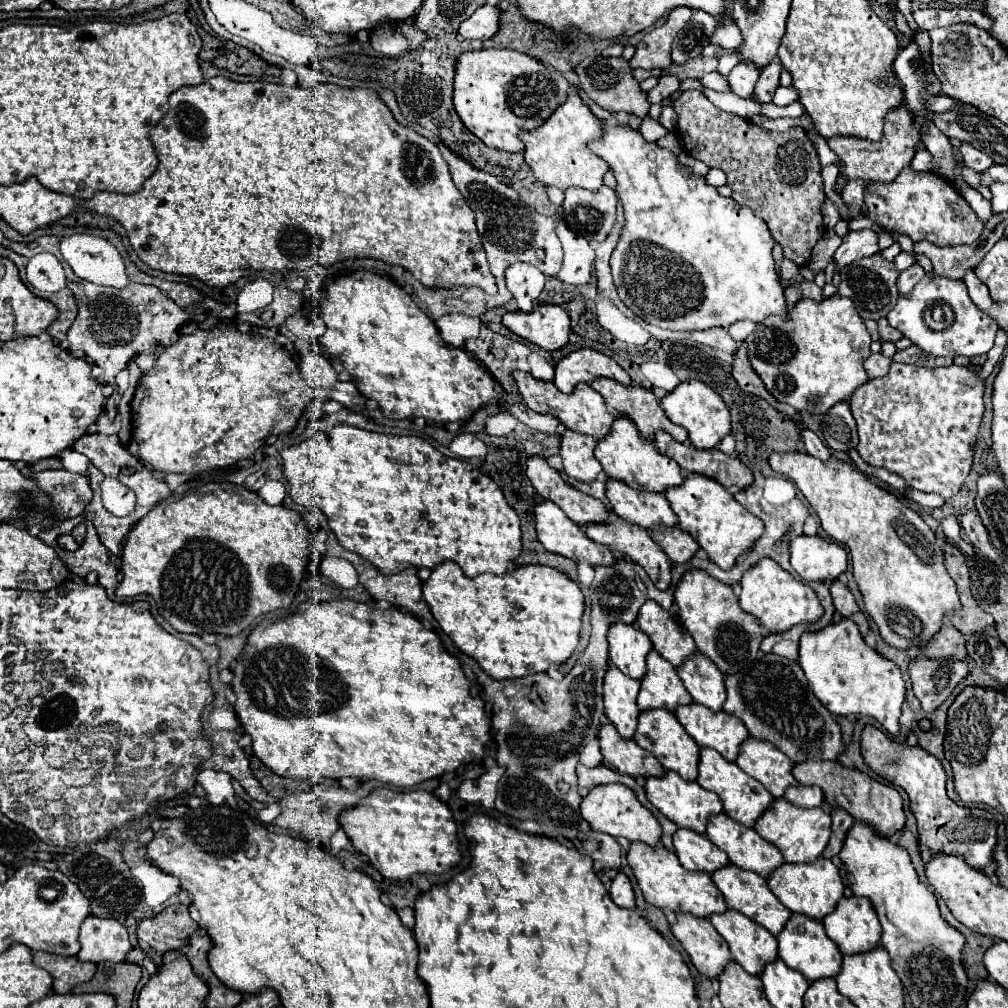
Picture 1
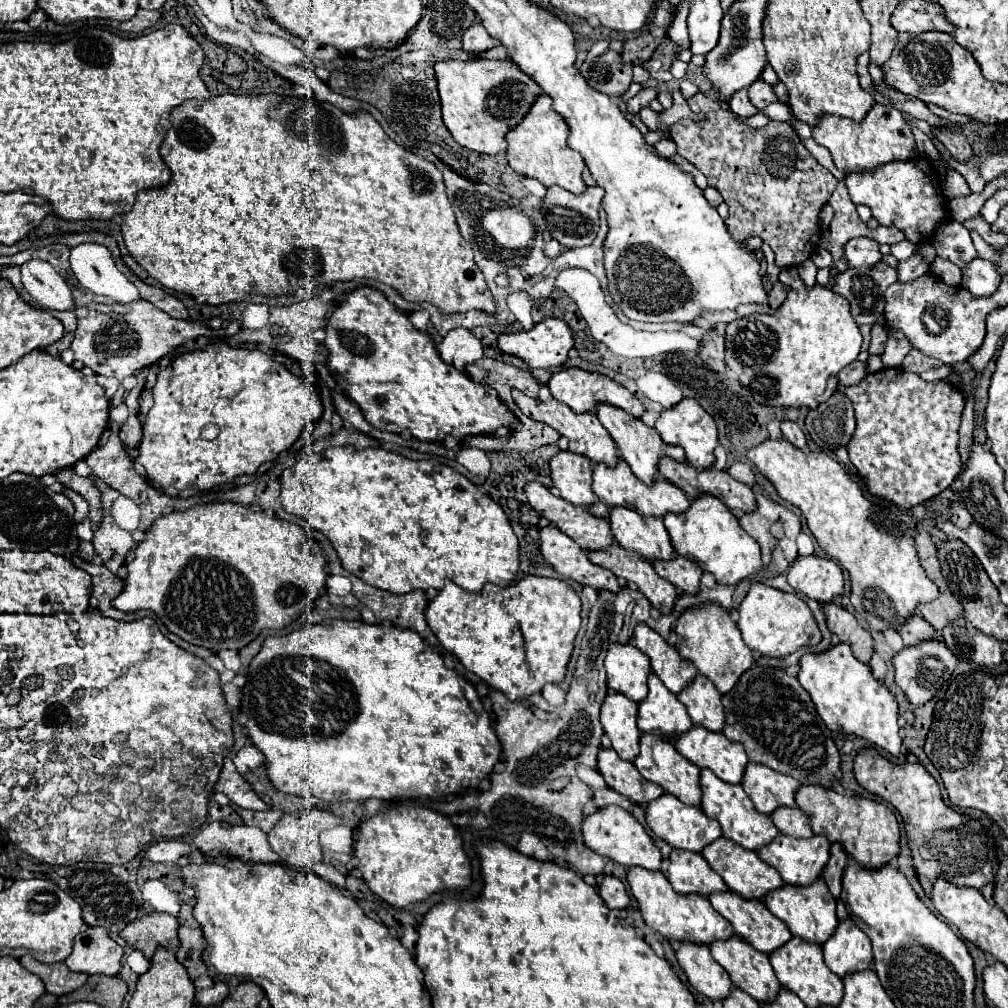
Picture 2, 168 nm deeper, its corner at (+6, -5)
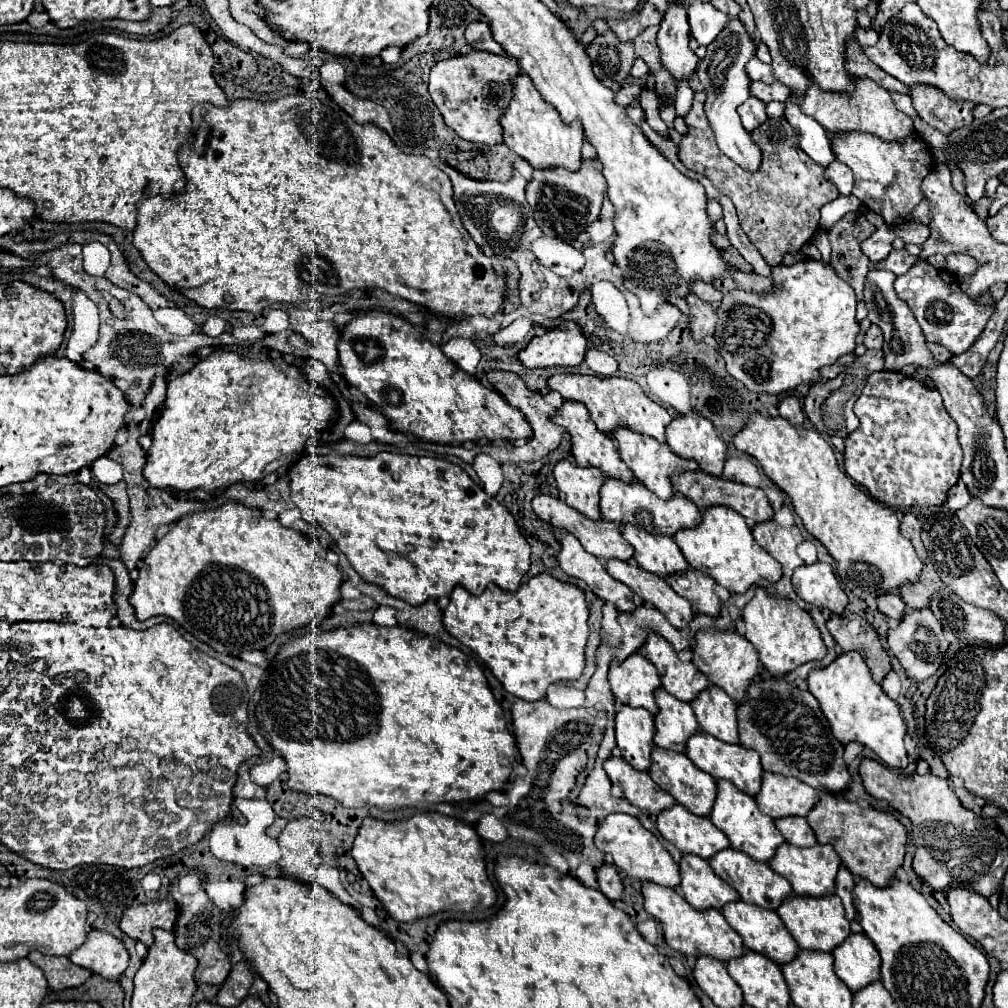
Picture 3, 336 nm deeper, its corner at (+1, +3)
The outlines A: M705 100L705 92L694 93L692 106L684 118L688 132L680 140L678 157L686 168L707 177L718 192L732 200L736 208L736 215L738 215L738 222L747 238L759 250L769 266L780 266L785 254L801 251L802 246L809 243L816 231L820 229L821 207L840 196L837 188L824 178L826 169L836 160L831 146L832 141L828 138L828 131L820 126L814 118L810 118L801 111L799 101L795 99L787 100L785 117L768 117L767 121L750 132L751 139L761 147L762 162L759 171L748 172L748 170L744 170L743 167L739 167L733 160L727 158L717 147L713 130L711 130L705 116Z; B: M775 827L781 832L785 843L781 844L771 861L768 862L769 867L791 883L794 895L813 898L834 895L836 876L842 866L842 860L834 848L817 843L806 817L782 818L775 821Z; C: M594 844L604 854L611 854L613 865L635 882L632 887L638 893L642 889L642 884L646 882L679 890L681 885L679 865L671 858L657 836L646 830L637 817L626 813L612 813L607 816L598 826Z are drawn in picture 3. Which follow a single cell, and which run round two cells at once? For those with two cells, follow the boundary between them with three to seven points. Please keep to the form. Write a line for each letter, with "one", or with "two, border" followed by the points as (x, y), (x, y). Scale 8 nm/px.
A: two, border (785, 116), (786, 121), (797, 137), (798, 145), (825, 169)
B: two, border (785, 843), (791, 843), (799, 847), (809, 847), (817, 843)
C: one

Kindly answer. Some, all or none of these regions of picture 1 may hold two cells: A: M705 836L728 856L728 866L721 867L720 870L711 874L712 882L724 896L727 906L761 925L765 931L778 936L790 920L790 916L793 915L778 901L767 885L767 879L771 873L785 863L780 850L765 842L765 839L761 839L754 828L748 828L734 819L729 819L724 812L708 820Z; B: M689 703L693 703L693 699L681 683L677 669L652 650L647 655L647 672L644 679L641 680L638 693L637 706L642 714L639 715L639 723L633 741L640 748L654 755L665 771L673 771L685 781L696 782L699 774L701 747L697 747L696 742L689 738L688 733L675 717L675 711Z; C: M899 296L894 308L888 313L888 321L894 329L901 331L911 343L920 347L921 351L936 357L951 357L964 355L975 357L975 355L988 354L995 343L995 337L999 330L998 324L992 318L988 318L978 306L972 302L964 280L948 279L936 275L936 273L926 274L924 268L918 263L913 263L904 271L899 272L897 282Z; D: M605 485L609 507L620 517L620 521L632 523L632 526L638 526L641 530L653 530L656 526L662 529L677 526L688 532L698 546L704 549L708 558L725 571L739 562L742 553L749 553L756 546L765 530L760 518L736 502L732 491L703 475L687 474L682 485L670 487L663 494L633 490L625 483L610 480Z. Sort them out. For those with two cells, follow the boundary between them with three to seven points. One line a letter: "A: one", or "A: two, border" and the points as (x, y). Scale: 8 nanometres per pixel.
A: two, border (729, 864), (731, 863), (739, 869), (751, 870), (766, 879)
B: two, border (642, 713), (651, 709), (664, 709), (674, 714)
C: two, border (927, 274), (911, 290), (899, 294)
D: two, border (662, 494), (676, 516), (677, 525)

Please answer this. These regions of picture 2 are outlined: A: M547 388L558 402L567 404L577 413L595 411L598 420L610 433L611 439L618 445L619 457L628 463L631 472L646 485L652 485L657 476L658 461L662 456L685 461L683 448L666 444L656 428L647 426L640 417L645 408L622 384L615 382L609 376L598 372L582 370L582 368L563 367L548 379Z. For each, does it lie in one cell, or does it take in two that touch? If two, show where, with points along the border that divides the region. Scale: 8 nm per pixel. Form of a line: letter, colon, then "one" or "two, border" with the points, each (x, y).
A: two, border (595, 410), (594, 407), (599, 402), (612, 403), (639, 419)

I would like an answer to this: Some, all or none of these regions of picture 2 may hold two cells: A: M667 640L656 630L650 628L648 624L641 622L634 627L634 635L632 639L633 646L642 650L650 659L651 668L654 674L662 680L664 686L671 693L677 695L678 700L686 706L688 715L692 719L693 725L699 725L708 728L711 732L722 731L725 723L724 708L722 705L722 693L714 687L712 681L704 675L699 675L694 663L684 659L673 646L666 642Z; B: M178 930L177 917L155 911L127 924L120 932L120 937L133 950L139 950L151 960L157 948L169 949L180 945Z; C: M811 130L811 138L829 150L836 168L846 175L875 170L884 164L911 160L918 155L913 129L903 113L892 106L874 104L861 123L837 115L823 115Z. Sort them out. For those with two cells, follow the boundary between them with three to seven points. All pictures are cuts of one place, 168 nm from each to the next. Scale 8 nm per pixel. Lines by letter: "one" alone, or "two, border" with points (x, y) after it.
A: two, border (698, 675), (687, 685), (676, 694)
B: one
C: one

